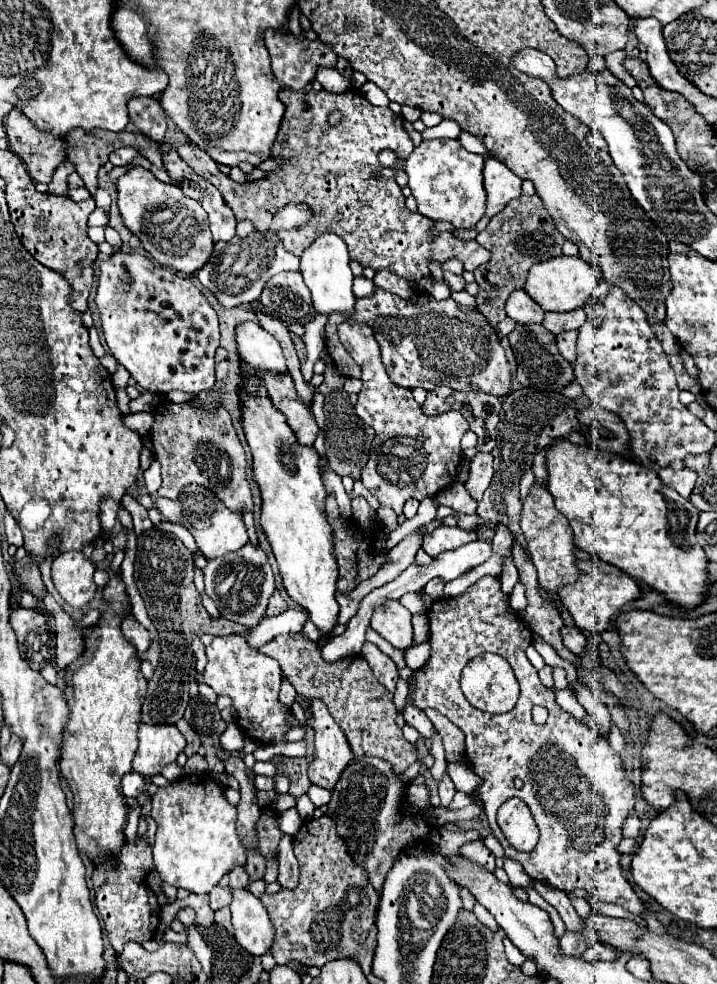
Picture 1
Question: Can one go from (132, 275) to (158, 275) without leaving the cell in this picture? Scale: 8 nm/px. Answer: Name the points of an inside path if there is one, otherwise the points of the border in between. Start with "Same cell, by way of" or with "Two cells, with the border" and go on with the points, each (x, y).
Same cell, by way of (145, 276)

